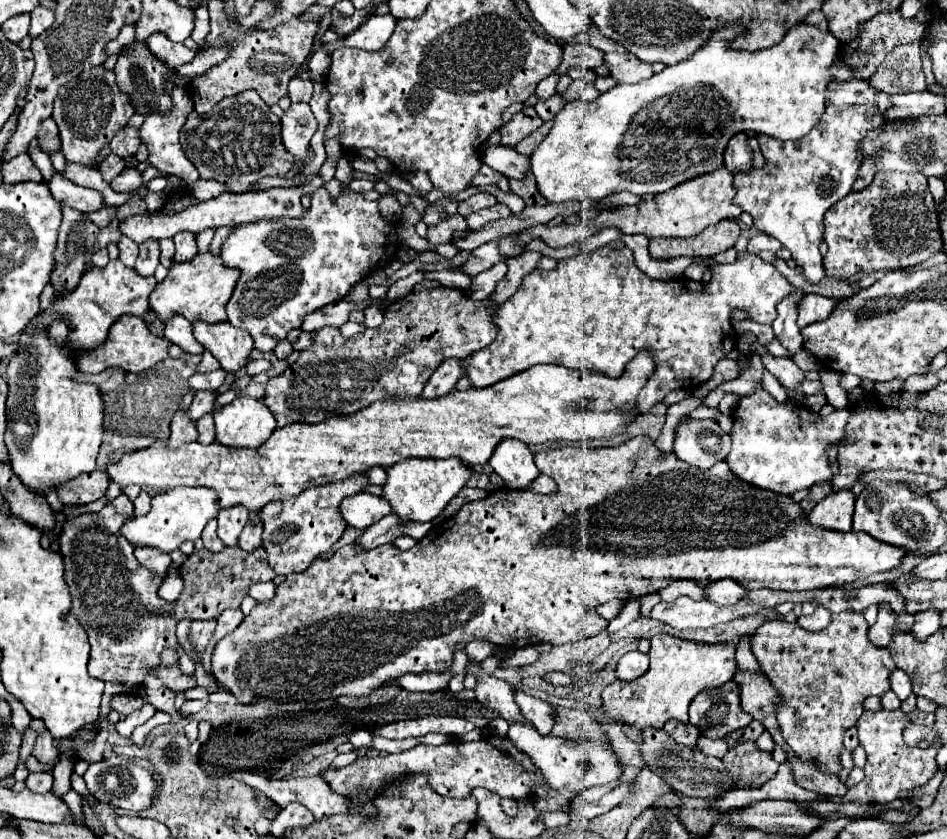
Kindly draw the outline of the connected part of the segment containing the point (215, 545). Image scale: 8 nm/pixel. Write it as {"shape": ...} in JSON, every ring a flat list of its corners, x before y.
{"shape":[[216,520,208,522,208,526,204,528,202,542,204,542,204,548,210,550,210,552,222,552,224,550,224,542,216,534]]}

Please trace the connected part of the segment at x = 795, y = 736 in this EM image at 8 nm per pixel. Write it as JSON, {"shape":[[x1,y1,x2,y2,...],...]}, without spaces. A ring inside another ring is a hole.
{"shape":[[850,610,834,614,832,622,820,632,808,632,796,622,764,622,752,636,751,650,772,686,782,696,776,718,788,746,802,762,814,762,824,774,840,776,844,732,862,716,862,704,868,696,882,698,890,690,890,674,896,668,890,652,886,648,876,648,868,640,868,622,862,614]]}

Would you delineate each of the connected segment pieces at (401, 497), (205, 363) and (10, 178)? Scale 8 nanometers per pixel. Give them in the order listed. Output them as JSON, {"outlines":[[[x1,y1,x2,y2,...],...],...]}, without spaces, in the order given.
{"outlines":[[[408,458,386,470,388,478,386,478,386,484,382,486,382,498,390,502,392,512,402,522,432,522,436,516,440,516,446,504,460,492,470,472,472,470,468,470,466,466,460,466,460,460,456,458,450,458,450,460]],[[204,352,202,354,202,362,196,366,196,372,212,372,212,370,218,370,220,364,216,362,216,358,212,358,212,354]],[[20,154,8,162,2,164,2,180,6,184,18,184,18,182,40,182,42,174,34,166,34,162,28,158,28,154]]]}

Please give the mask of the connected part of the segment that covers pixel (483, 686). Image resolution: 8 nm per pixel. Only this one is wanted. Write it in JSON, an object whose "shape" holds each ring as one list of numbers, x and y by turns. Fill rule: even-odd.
{"shape":[[480,676,476,686,478,702,482,702,486,708,496,712,500,718,504,718,508,724,528,724,532,726,520,712,518,704,514,702,514,694,510,686,502,680,496,680,494,676]]}

